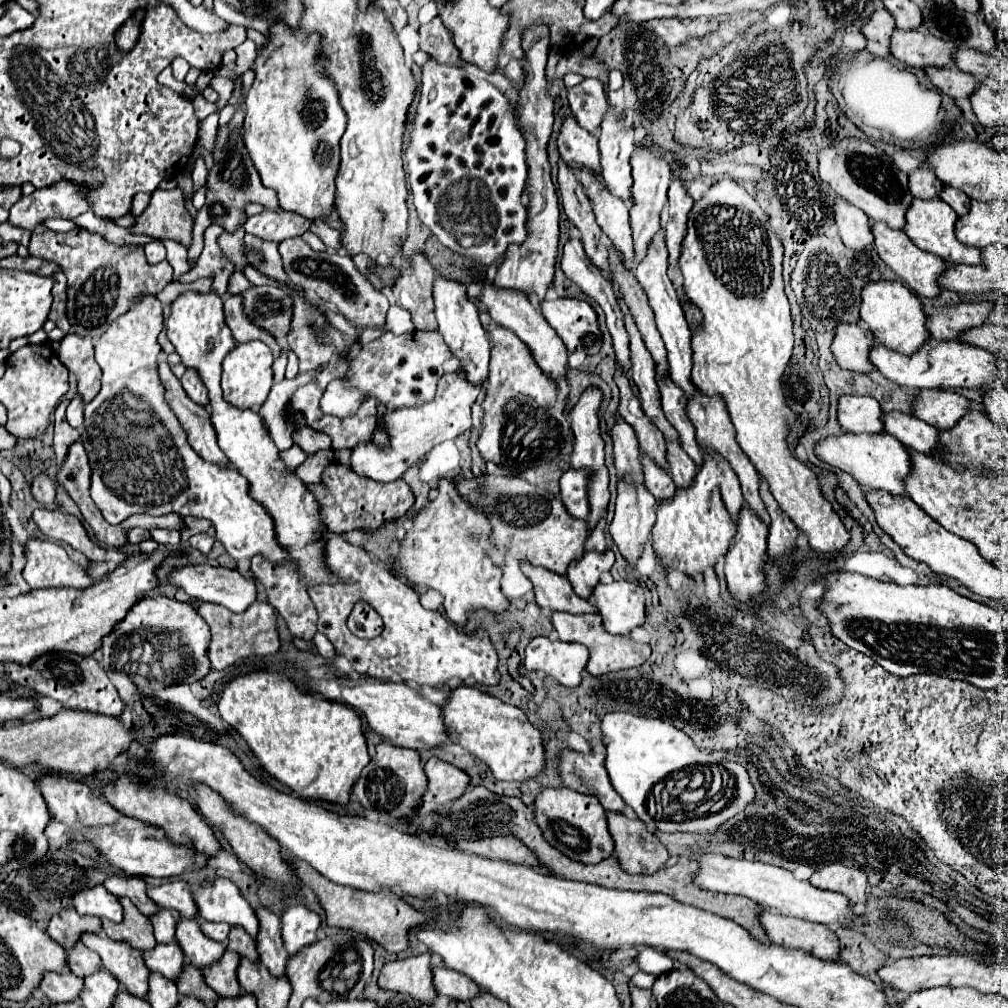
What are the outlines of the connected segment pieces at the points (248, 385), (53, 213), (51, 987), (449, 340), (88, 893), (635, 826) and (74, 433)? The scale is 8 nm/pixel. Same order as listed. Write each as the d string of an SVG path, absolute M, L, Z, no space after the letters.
M263 341L239 343L225 359L223 359L223 397L231 405L239 409L257 409L269 395L273 385L273 353Z
M59 181L49 189L37 189L31 195L21 197L11 207L9 221L17 227L33 231L47 217L73 219L85 211L89 211L89 203L85 201L83 191L69 181Z
M69 971L45 973L45 977L41 977L41 985L39 985L39 989L49 997L51 1003L77 1001L81 987L83 987L83 979L73 977L73 973L69 973Z
M439 273L435 275L433 299L435 299L435 317L437 317L437 323L439 323L439 333L443 335L445 343L449 345L453 357L459 359L467 381L477 385L477 387L485 387L485 381L487 381L487 375L489 375L491 345L489 345L487 333L485 333L485 329L479 321L477 305L467 297L463 283L449 281Z
M95 885L91 889L83 889L73 895L73 907L81 915L95 915L95 917L105 917L115 923L123 921L123 909L103 885Z
M607 813L609 833L615 841L615 853L627 873L657 873L669 859L661 841L651 835L643 821L629 819L623 813Z
M63 401L59 405L59 409L55 409L55 457L57 457L57 463L63 465L65 457L67 457L67 449L69 445L79 439L79 431L69 427L67 419L65 419L65 407L67 407L69 401Z

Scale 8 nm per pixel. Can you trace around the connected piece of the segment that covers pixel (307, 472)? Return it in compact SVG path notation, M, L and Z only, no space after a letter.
M319 451L319 453L315 453L313 457L309 457L303 465L299 465L299 467L295 469L295 475L297 475L305 485L319 483L319 481L321 481L321 473L323 473L325 467L331 465L333 461L335 461L333 451Z

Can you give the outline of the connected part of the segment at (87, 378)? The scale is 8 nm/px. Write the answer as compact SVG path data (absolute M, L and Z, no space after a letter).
M73 333L67 335L61 341L57 355L61 363L69 367L71 373L77 375L77 381L79 381L77 395L87 405L99 393L99 383L101 383L101 369L93 357L91 337L79 337Z

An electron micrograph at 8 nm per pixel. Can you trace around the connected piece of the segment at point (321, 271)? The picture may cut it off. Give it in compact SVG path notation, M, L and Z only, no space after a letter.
M293 237L293 239L279 243L279 253L283 257L283 267L295 285L301 285L305 291L317 293L325 301L333 301L339 313L351 323L355 323L357 327L359 325L379 327L385 323L385 315L389 307L387 297L375 287L371 287L367 277L355 269L351 257L339 255L339 253L331 255L327 251L317 253L301 237Z

